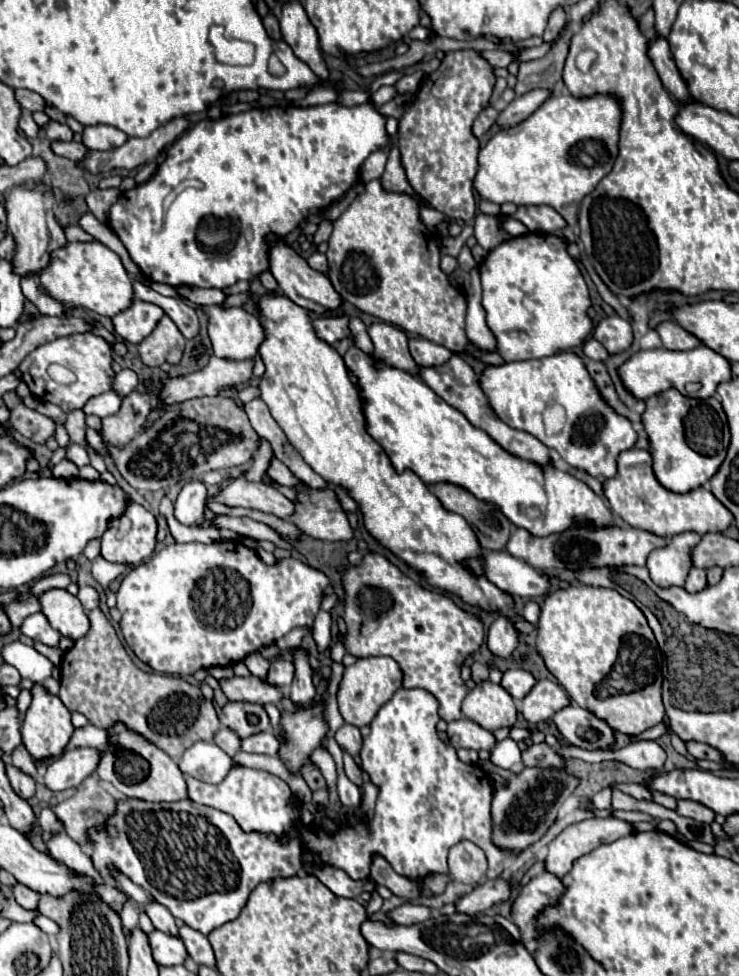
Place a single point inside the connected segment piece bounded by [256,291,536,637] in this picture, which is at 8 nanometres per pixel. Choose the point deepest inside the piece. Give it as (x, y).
(306, 385)

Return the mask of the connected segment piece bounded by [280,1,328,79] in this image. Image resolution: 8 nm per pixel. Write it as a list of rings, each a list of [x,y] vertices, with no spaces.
[[[300,1],[282,5],[280,9],[280,31],[282,39],[292,47],[298,59],[302,59],[318,77],[328,77],[328,67],[324,63],[316,27],[310,23]]]

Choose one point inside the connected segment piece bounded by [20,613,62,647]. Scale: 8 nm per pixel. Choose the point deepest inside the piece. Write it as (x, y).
(36, 627)

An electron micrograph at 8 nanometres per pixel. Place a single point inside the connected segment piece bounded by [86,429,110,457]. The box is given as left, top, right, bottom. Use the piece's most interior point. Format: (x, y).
(95, 441)

